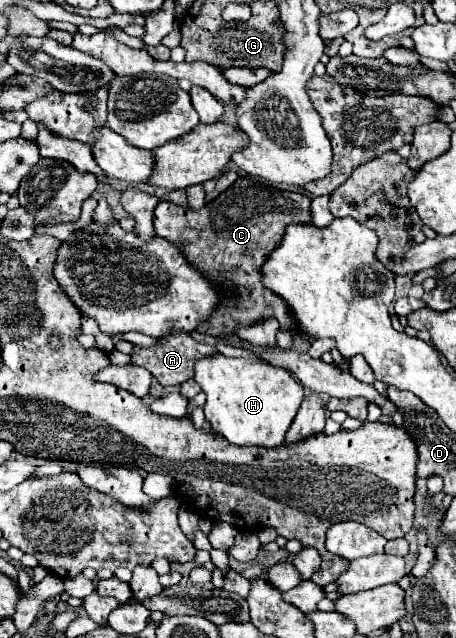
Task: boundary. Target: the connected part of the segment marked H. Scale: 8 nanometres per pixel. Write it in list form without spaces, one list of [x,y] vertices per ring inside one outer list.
[[[213,354],[197,360],[195,382],[207,394],[203,406],[205,418],[211,430],[239,446],[265,446],[273,448],[283,444],[285,432],[289,430],[303,398],[303,386],[285,368],[275,368],[265,362],[253,362],[245,358],[229,358]]]

